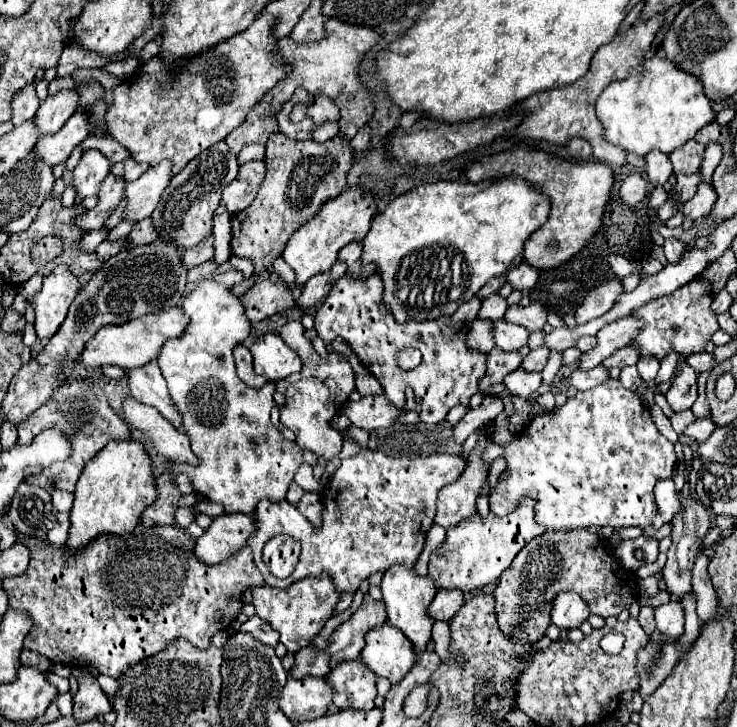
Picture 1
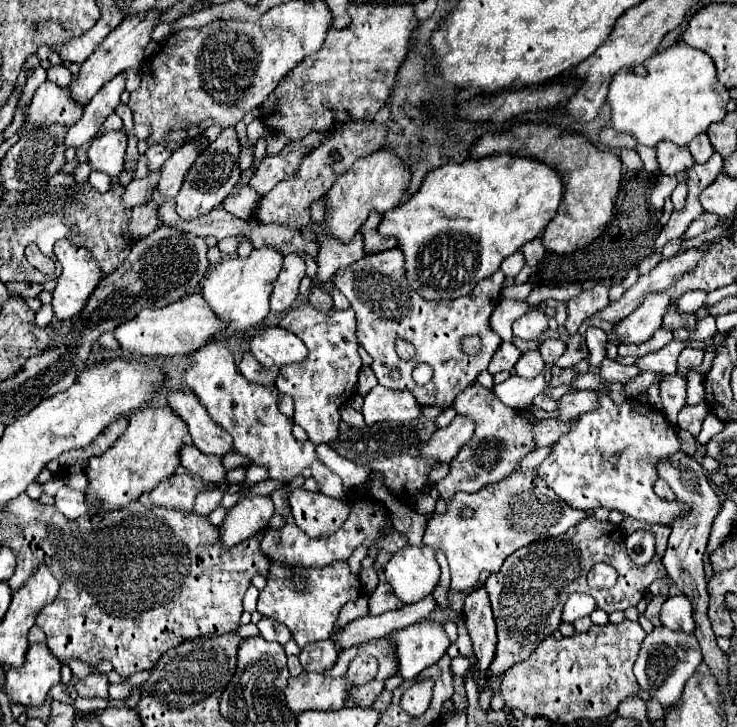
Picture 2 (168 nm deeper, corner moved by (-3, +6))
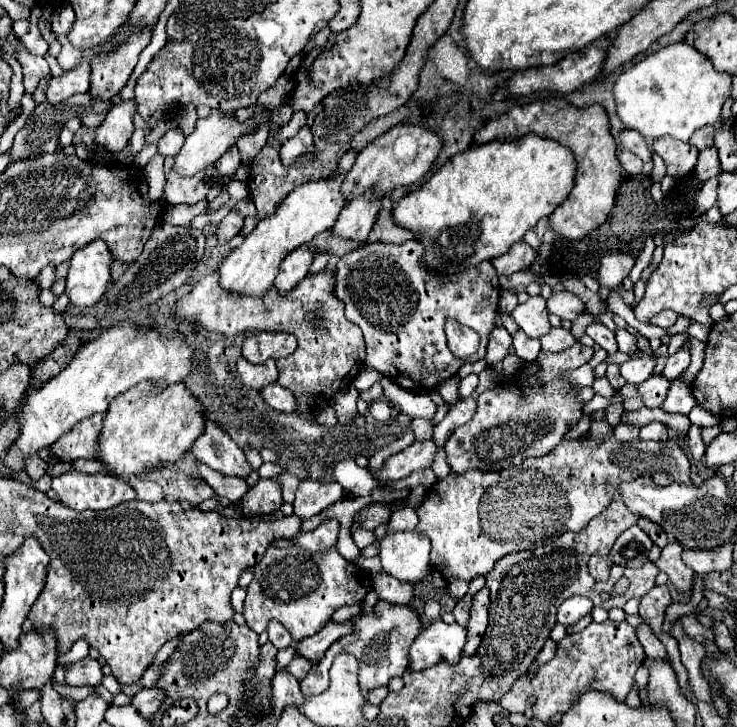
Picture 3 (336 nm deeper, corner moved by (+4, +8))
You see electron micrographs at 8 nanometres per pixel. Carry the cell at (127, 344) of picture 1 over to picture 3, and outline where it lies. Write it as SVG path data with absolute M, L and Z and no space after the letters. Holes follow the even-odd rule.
M332 272L306 276L298 286L280 296L272 288L264 298L228 294L218 286L218 274L204 276L190 294L176 302L176 318L194 322L200 328L216 334L240 334L248 330L280 330L290 332L298 340L294 354L276 361L280 378L278 384L288 388L296 398L296 412L314 418L316 410L326 406L332 396L352 384L354 376L364 366L364 338L356 324L344 318L344 302L334 294Z

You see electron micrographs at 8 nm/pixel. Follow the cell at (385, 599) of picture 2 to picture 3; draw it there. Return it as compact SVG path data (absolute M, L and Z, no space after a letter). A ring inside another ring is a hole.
M384 572L376 574L372 578L372 590L378 594L378 600L390 602L390 604L408 604L414 596L414 588L406 582L400 582L392 576L386 576Z

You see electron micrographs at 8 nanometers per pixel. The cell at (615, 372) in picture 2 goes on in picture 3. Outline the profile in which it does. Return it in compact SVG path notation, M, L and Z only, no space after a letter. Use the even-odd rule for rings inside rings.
M630 358L628 362L620 364L620 374L624 376L626 382L632 384L642 384L646 378L652 376L656 360L654 358Z

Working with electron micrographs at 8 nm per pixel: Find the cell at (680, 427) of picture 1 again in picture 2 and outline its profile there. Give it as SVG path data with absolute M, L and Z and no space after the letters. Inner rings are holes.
M689 372L685 376L687 380L687 404L699 404L705 400L704 376L699 372Z

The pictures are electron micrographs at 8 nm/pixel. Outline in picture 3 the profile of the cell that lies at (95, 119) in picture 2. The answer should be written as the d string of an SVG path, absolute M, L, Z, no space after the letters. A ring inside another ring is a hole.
M142 30L128 38L116 52L96 58L92 64L92 78L90 78L90 94L98 100L112 100L120 90L126 86L140 52L150 42L152 30Z

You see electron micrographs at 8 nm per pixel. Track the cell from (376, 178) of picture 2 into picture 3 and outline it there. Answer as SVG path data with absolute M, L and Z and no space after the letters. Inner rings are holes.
M398 124L390 128L386 134L370 142L370 146L358 152L352 170L346 174L342 182L344 200L352 202L354 196L360 196L364 192L372 192L374 198L380 198L390 194L394 188L416 184L434 164L440 152L440 144L442 142L434 132L428 132L426 128L420 128L420 126Z

